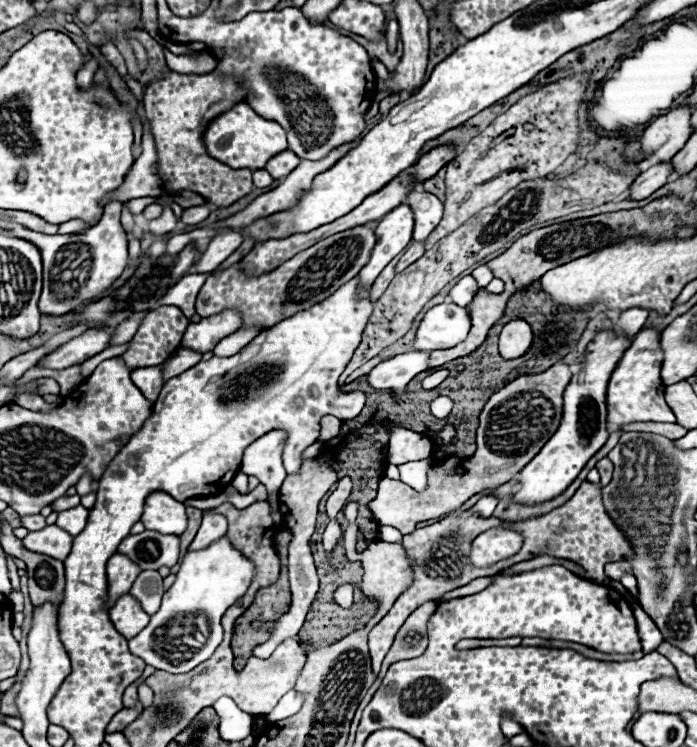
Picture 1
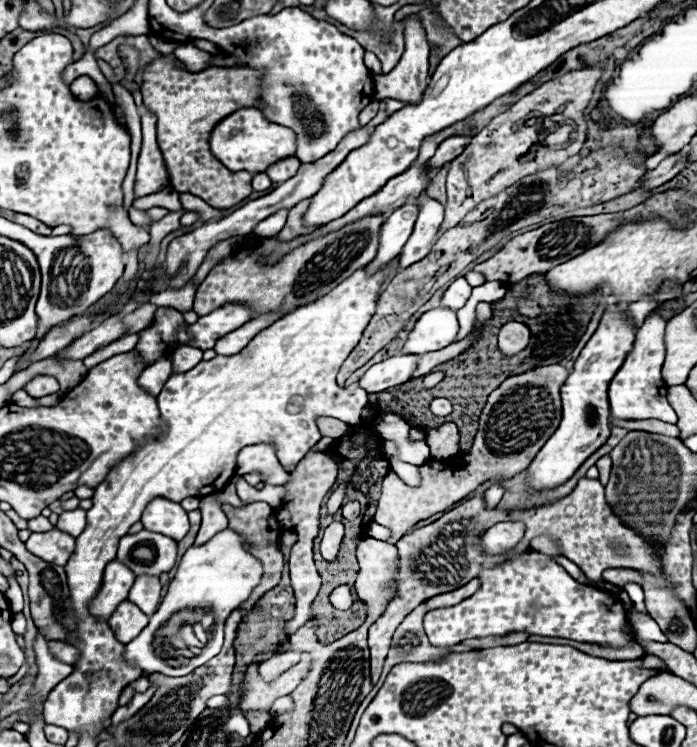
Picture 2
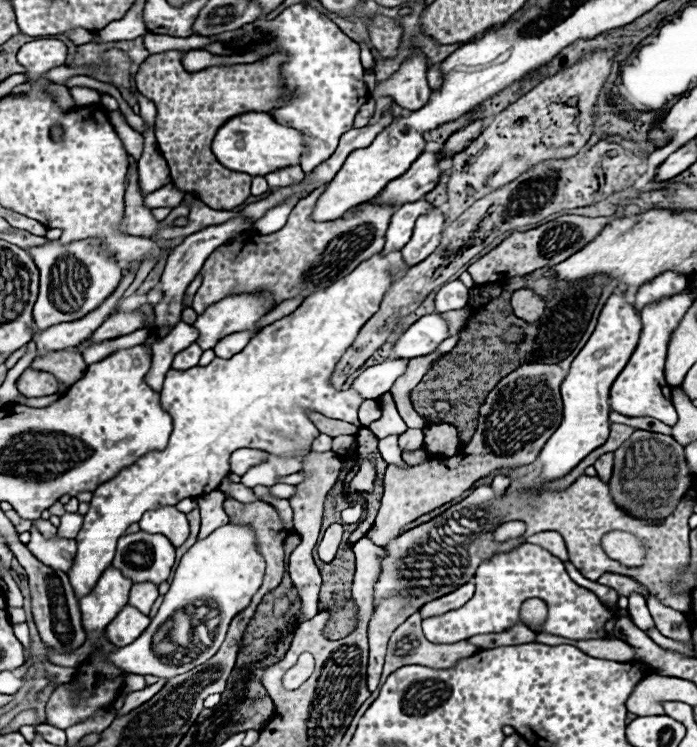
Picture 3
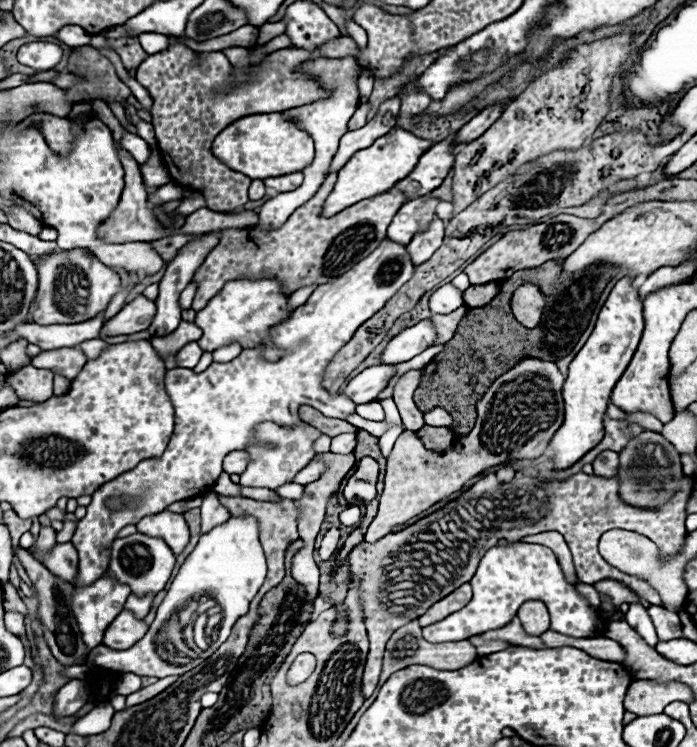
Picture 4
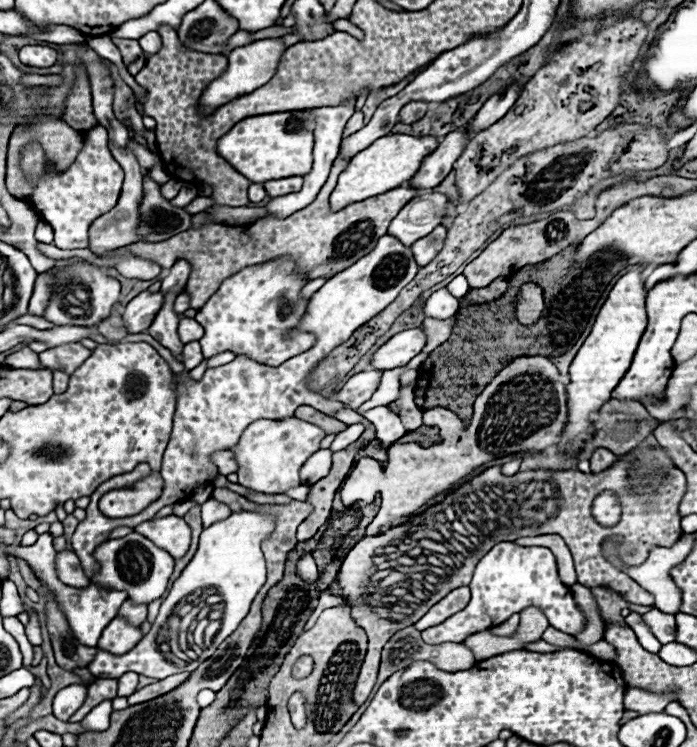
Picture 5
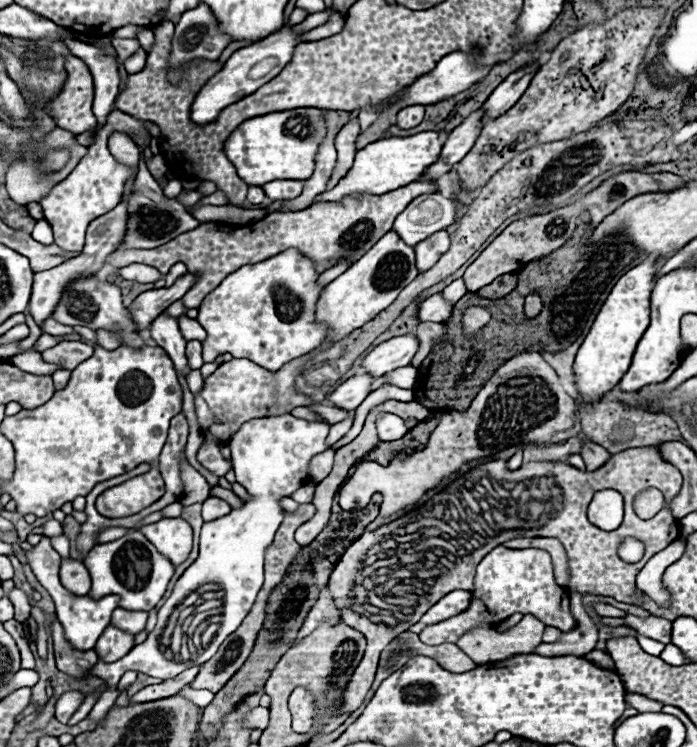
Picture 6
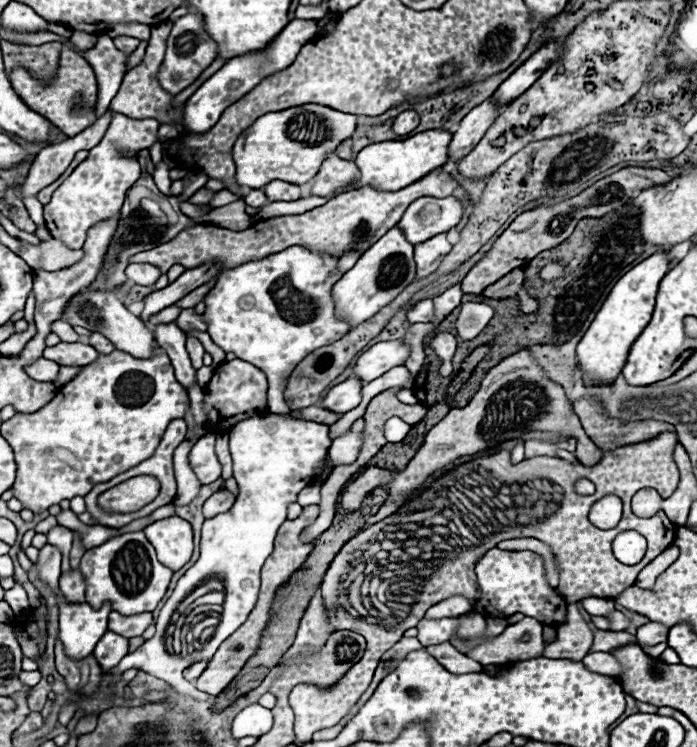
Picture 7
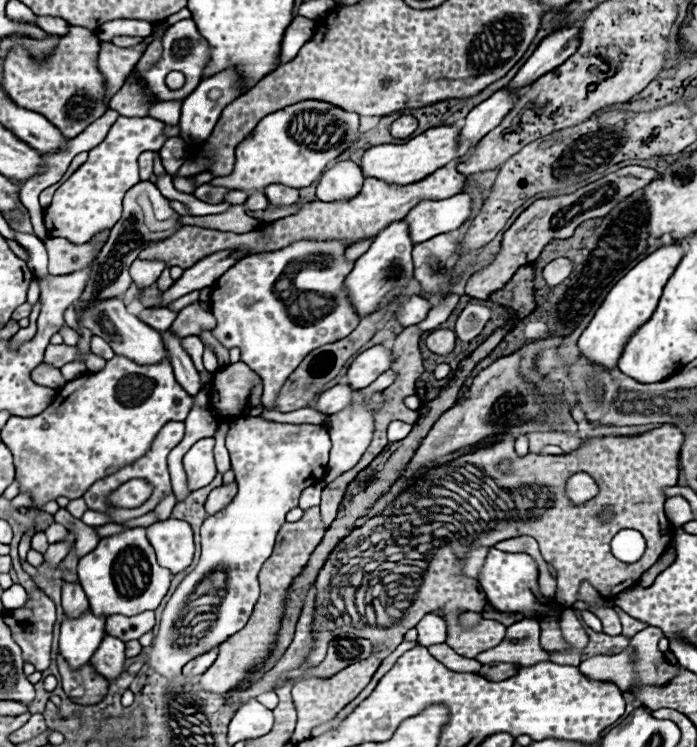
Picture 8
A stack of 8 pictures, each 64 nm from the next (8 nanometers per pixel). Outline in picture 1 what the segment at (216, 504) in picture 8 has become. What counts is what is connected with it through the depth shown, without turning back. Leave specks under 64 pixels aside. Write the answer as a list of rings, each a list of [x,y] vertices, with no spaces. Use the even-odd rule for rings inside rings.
[[[204,514],[202,526],[194,538],[194,542],[190,544],[188,550],[196,552],[196,550],[204,550],[208,548],[212,542],[220,540],[226,534],[226,518],[222,514]]]

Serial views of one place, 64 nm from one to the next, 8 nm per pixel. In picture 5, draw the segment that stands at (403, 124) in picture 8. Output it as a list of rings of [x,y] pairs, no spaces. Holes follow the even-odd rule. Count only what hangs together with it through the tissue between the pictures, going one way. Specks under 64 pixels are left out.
[[[414,100],[414,102],[408,102],[402,110],[400,110],[400,122],[406,122],[406,124],[412,124],[414,120],[420,120],[428,110],[428,104],[424,100]]]

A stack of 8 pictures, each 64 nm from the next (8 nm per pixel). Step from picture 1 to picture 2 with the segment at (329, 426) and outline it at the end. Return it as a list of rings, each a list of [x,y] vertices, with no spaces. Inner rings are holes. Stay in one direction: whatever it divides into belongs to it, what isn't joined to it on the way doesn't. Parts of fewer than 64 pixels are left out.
[[[320,416],[320,418],[318,418],[318,428],[320,428],[322,436],[328,436],[328,438],[340,438],[342,434],[346,434],[348,424],[346,424],[346,422],[340,422],[340,420],[336,420],[336,418]]]

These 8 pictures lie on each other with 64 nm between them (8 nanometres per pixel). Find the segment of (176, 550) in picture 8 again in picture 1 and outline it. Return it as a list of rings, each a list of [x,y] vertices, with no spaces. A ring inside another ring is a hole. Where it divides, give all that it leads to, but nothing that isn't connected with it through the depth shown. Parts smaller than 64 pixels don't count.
[[[150,492],[144,502],[142,524],[148,530],[158,530],[164,534],[182,534],[186,530],[186,506],[174,500],[166,492]]]

